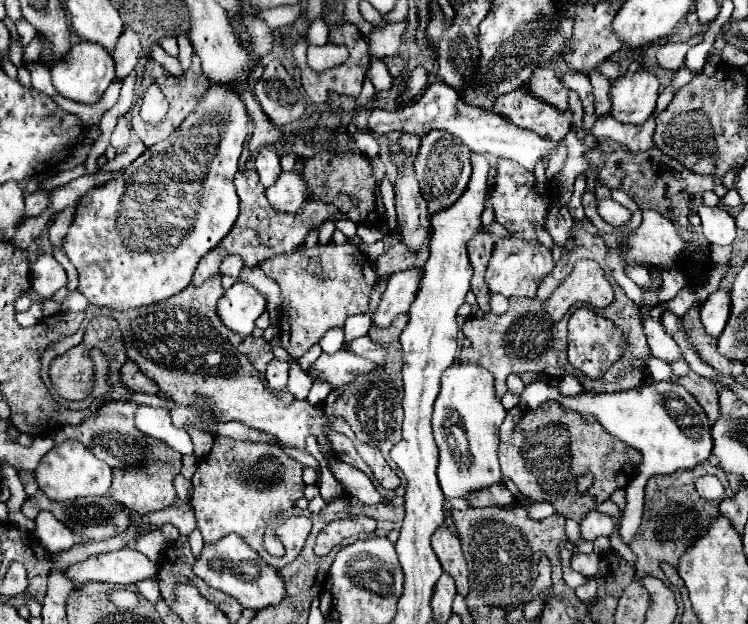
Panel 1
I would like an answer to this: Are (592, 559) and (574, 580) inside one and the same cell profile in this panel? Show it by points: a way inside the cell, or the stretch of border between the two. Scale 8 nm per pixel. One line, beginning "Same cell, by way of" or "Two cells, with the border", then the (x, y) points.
Two cells, with the border (574, 553), (574, 555), (571, 557), (572, 570), (575, 570), (576, 572), (579, 572), (580, 574), (583, 574), (588, 578)

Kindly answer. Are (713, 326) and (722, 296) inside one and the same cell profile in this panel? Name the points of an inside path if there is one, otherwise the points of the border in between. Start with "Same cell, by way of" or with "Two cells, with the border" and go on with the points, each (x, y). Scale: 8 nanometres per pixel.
Same cell, by way of (717, 311)

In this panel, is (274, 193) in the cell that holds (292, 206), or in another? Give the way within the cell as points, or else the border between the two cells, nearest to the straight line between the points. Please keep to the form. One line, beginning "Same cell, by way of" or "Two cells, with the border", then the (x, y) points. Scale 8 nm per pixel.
Same cell, by way of (290, 206)

